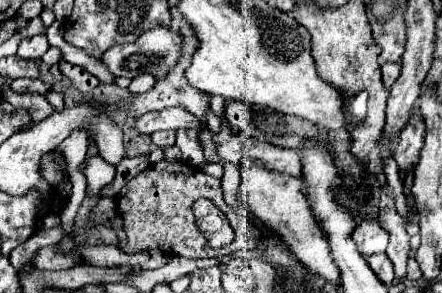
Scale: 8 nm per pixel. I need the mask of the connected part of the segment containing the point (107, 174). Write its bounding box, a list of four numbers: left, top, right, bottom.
[84,156,116,196]

